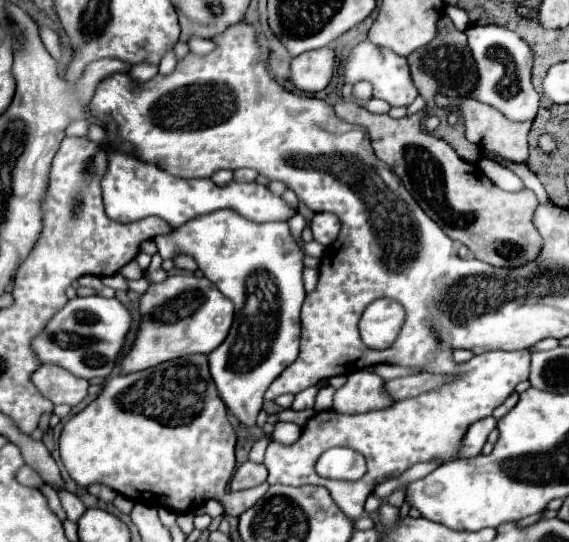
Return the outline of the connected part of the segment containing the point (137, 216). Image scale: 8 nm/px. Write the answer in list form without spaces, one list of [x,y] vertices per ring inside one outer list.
[[[109,150],[107,160],[109,160],[109,166],[107,166],[107,172],[101,182],[103,204],[105,204],[107,216],[117,222],[133,222],[133,220],[141,220],[145,216],[159,216],[171,226],[171,230],[177,230],[179,226],[183,226],[185,222],[189,222],[197,216],[211,214],[215,210],[223,210],[223,208],[229,208],[229,210],[241,214],[243,218],[247,218],[251,222],[259,222],[259,224],[279,222],[279,220],[285,222],[297,214],[281,196],[273,194],[267,186],[257,184],[257,182],[231,180],[225,186],[217,186],[209,178],[185,180],[185,178],[171,176],[169,172],[161,170],[159,166],[141,162],[139,158],[119,152],[119,150]]]

